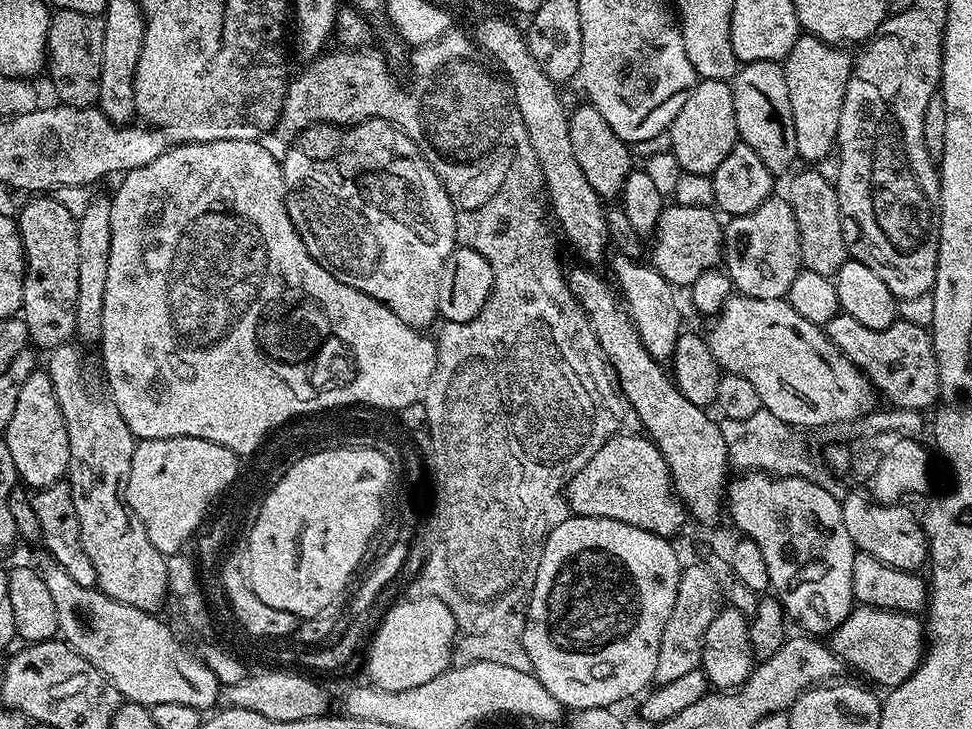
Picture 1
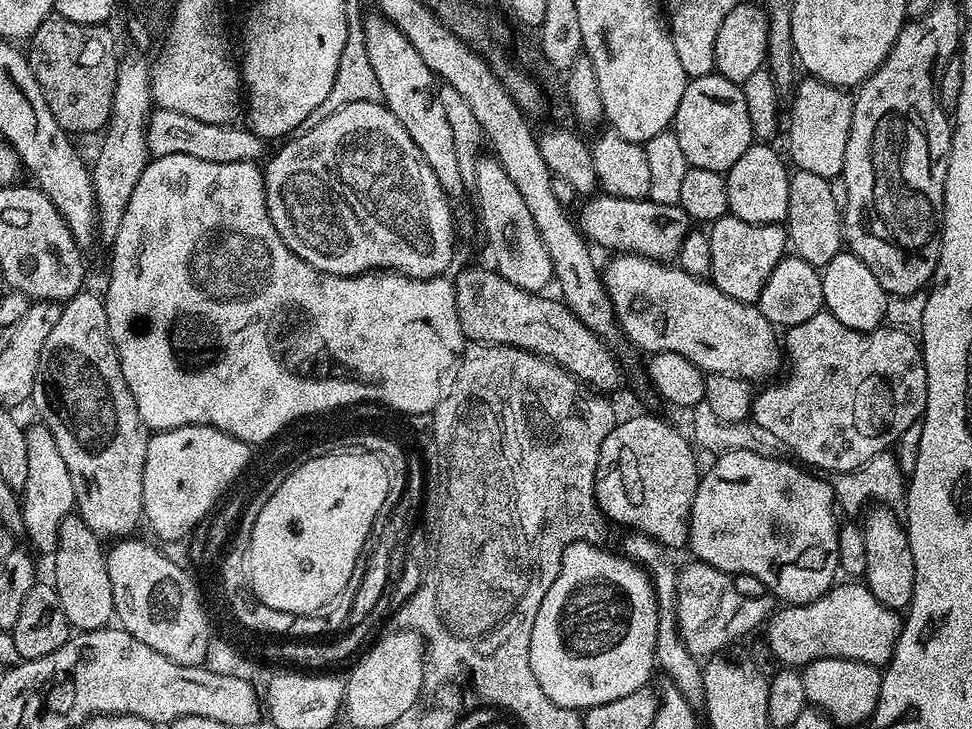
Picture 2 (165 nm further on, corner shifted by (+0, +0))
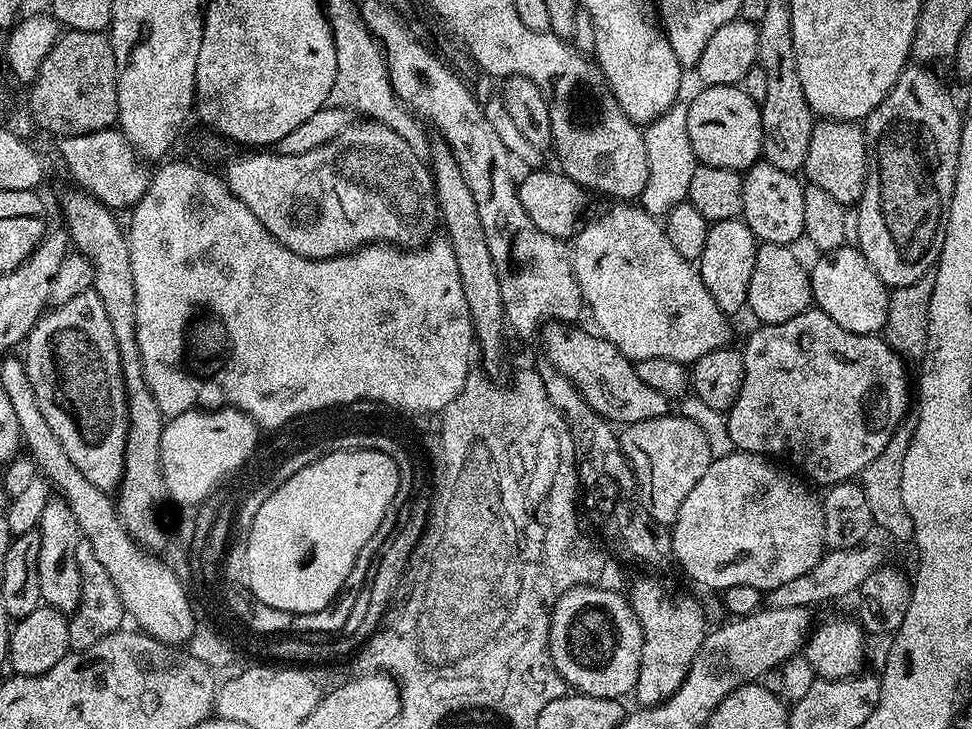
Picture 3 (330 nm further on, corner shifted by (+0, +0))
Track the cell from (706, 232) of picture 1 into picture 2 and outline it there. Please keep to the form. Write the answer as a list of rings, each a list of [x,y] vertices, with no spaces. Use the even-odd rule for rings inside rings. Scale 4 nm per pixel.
[[[596,194],[585,199],[579,208],[578,227],[583,232],[584,239],[597,249],[613,248],[611,251],[616,254],[672,262],[679,257],[682,242],[690,231],[688,215],[681,210],[679,204],[659,204],[647,198],[631,200],[621,196]]]

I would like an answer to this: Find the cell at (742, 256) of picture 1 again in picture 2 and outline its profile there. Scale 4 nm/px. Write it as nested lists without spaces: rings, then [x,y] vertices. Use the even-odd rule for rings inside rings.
[[[731,214],[711,221],[708,237],[712,263],[711,283],[722,290],[722,294],[740,300],[743,304],[756,304],[759,301],[766,280],[770,274],[774,274],[774,266],[778,266],[790,248],[787,231],[781,225],[742,222],[742,218]]]

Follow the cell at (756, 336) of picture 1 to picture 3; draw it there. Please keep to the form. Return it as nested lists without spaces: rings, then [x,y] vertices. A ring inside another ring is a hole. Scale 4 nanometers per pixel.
[[[616,202],[611,206],[613,208],[609,212],[602,213],[597,220],[590,221],[588,225],[585,223],[577,231],[570,244],[572,265],[580,287],[580,295],[587,311],[588,308],[592,311],[592,320],[597,324],[595,327],[598,329],[599,335],[611,342],[623,356],[627,356],[633,362],[646,358],[670,358],[678,361],[679,364],[688,366],[692,361],[702,358],[702,354],[710,354],[710,350],[729,347],[731,340],[728,339],[732,336],[732,328],[728,325],[729,317],[718,306],[718,302],[714,302],[714,298],[710,298],[710,290],[706,290],[706,282],[702,282],[699,267],[693,261],[682,258],[682,254],[678,254],[678,250],[674,250],[674,246],[670,246],[670,238],[666,238],[663,223],[657,217],[649,214],[646,209],[632,202]]]

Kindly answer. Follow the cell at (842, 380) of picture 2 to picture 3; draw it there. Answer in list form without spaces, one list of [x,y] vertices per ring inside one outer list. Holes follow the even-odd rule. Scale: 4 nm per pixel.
[[[815,306],[798,314],[798,318],[790,318],[790,322],[756,326],[756,329],[749,334],[748,341],[742,344],[742,351],[744,354],[742,394],[738,394],[738,402],[734,402],[732,409],[726,413],[733,449],[753,452],[756,456],[775,458],[777,461],[789,460],[794,467],[801,468],[805,472],[803,475],[809,481],[817,480],[818,483],[824,484],[823,486],[831,486],[859,477],[864,468],[870,466],[870,462],[874,462],[874,458],[878,458],[878,454],[882,454],[882,450],[886,450],[886,442],[890,442],[894,430],[903,422],[904,417],[909,415],[908,372],[904,369],[906,364],[902,357],[890,347],[887,340],[879,335],[854,334],[850,330],[838,326],[838,322],[834,322],[834,318],[830,318],[830,314],[826,314]]]

